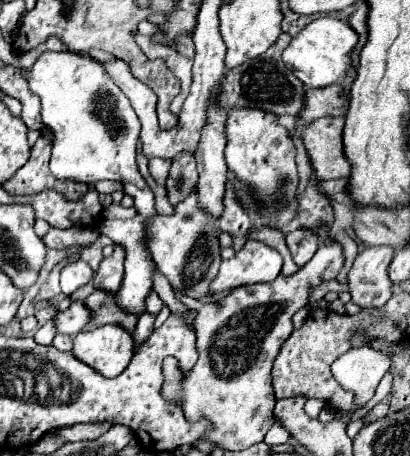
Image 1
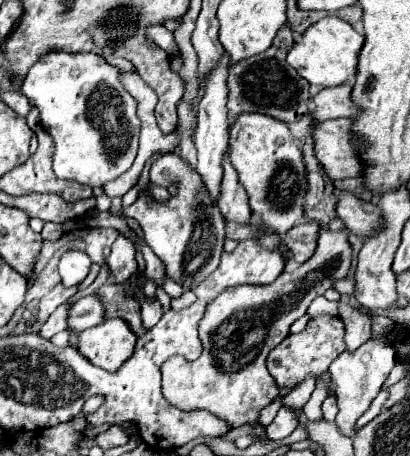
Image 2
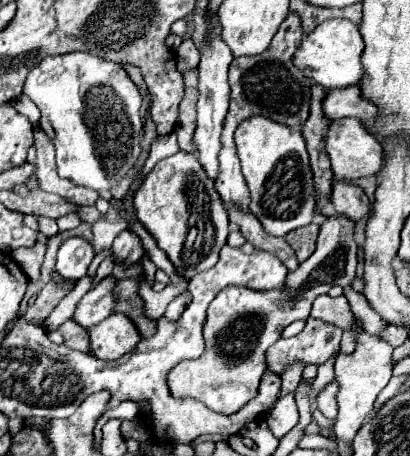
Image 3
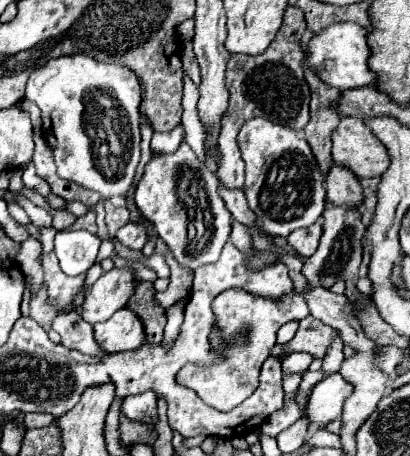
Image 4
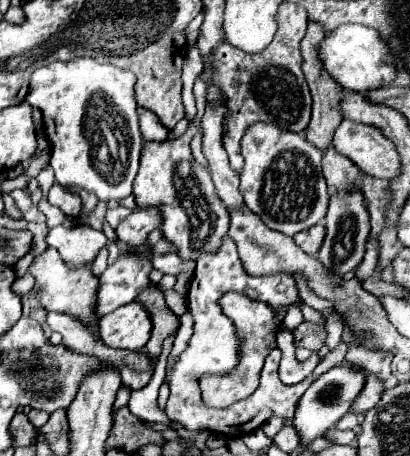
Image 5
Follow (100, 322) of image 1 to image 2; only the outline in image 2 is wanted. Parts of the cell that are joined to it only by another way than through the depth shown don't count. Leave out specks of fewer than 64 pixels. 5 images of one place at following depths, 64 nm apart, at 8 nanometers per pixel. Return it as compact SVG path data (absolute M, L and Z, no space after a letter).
M108 280L96 290L96 294L102 298L106 306L106 318L124 318L136 336L144 336L144 332L148 330L142 326L140 320L140 302L134 296L124 296L124 288L126 282L112 284Z

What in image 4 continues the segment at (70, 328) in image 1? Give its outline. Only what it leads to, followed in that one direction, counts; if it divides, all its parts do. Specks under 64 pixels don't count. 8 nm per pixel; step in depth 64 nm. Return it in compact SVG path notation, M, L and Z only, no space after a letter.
M112 268L110 272L104 272L86 294L80 310L82 318L90 324L108 320L116 310L128 304L138 282L132 268Z

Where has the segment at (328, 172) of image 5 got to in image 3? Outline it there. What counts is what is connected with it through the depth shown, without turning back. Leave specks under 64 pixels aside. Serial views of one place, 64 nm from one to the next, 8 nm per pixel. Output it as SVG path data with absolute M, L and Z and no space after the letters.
M334 178L330 200L334 202L334 208L338 214L344 214L356 222L360 222L360 218L366 216L370 210L370 202L368 202L368 196L364 194L364 190L356 184L350 184L344 180Z

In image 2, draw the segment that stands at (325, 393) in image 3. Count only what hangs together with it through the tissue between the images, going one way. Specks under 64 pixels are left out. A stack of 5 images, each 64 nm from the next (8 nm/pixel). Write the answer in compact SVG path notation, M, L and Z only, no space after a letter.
M332 392L326 396L326 400L322 404L322 412L324 412L324 418L328 422L334 422L334 418L338 414L338 408L336 408L336 396L332 396Z

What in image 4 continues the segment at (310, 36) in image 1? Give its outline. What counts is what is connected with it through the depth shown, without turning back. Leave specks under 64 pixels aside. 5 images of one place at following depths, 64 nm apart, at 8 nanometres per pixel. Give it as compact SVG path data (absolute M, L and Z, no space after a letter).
M340 22L332 24L320 34L312 36L306 48L306 64L330 86L336 86L340 90L350 88L362 88L378 84L376 72L368 68L368 60L372 56L372 48L368 46L368 30L354 22Z

